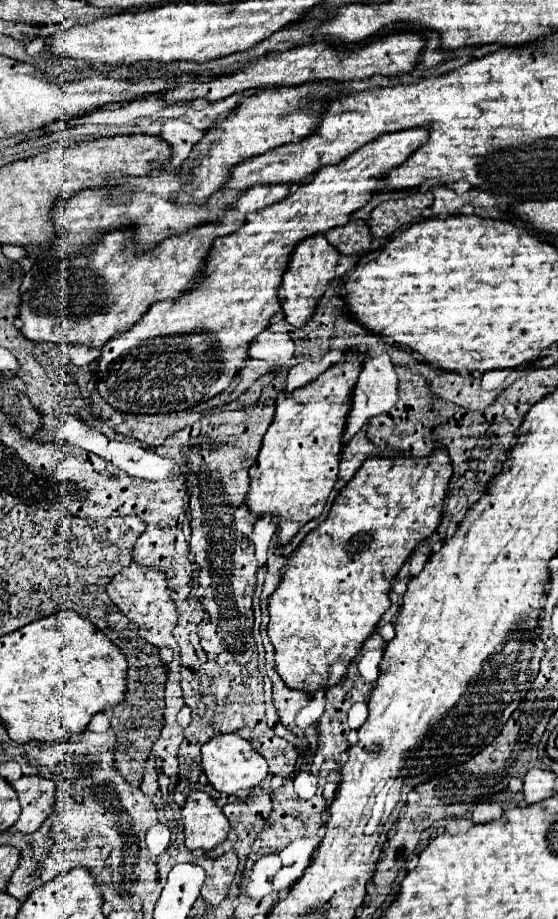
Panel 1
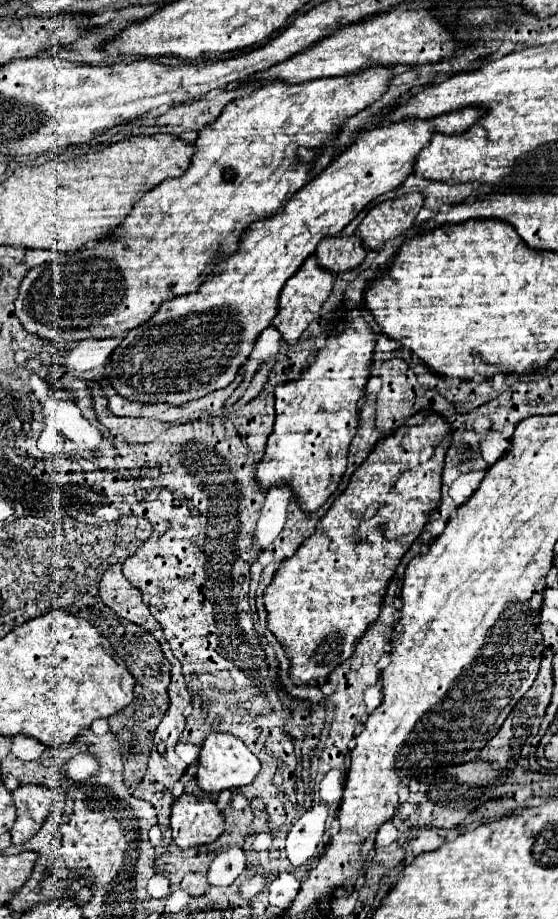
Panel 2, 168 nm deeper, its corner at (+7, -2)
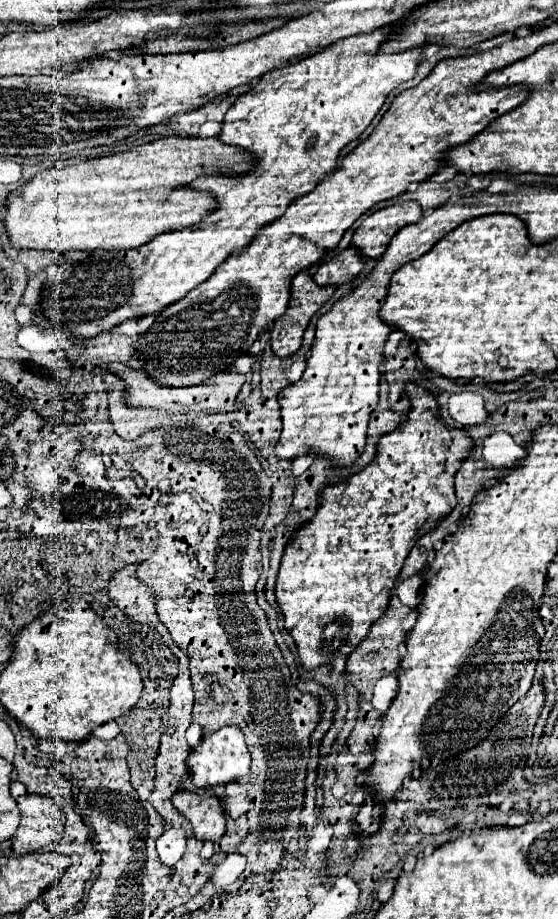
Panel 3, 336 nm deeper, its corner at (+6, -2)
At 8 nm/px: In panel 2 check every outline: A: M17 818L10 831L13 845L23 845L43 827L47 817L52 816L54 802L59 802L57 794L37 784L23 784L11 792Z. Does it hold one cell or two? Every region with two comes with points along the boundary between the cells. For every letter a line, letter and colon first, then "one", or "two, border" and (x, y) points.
A: one

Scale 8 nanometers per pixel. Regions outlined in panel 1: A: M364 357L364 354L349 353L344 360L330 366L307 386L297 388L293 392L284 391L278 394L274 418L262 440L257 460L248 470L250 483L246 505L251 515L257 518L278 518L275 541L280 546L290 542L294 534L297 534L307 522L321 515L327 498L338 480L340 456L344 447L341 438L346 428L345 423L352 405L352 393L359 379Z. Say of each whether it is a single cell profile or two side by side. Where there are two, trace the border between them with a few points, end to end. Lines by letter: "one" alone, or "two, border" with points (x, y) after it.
A: one

